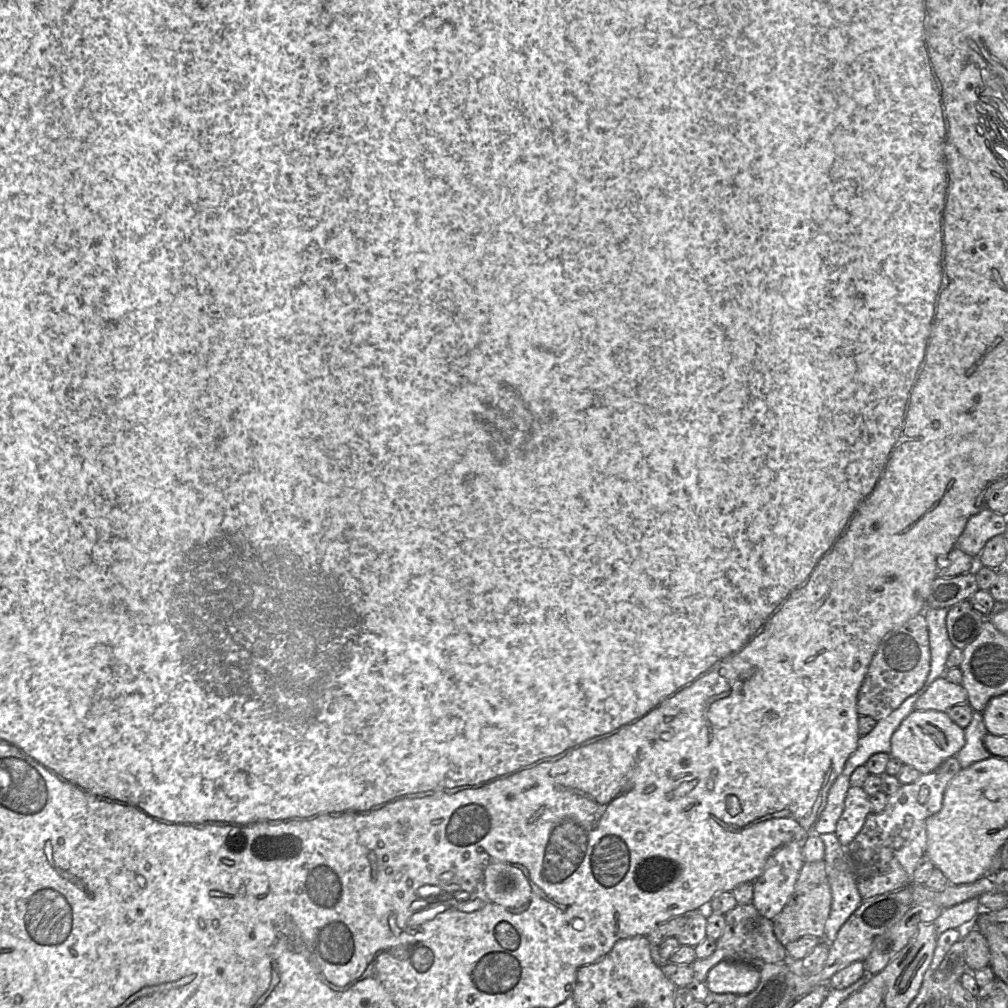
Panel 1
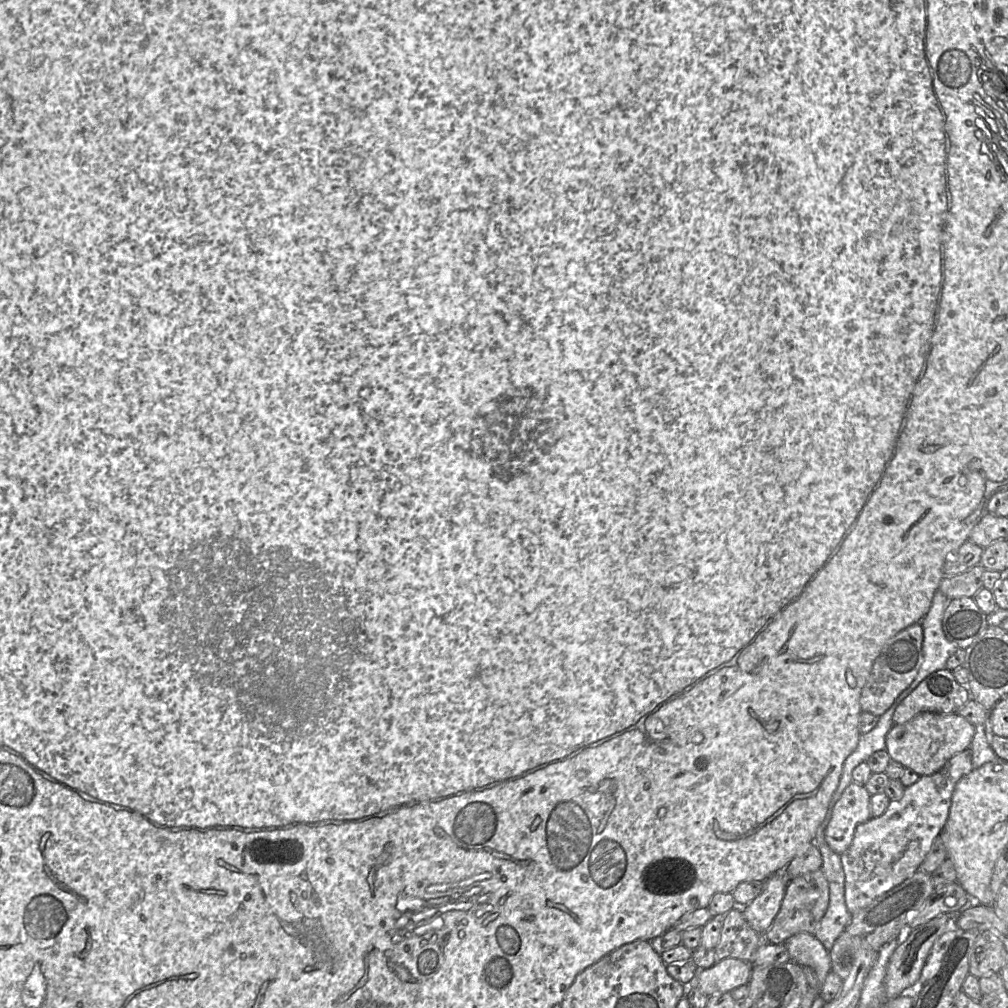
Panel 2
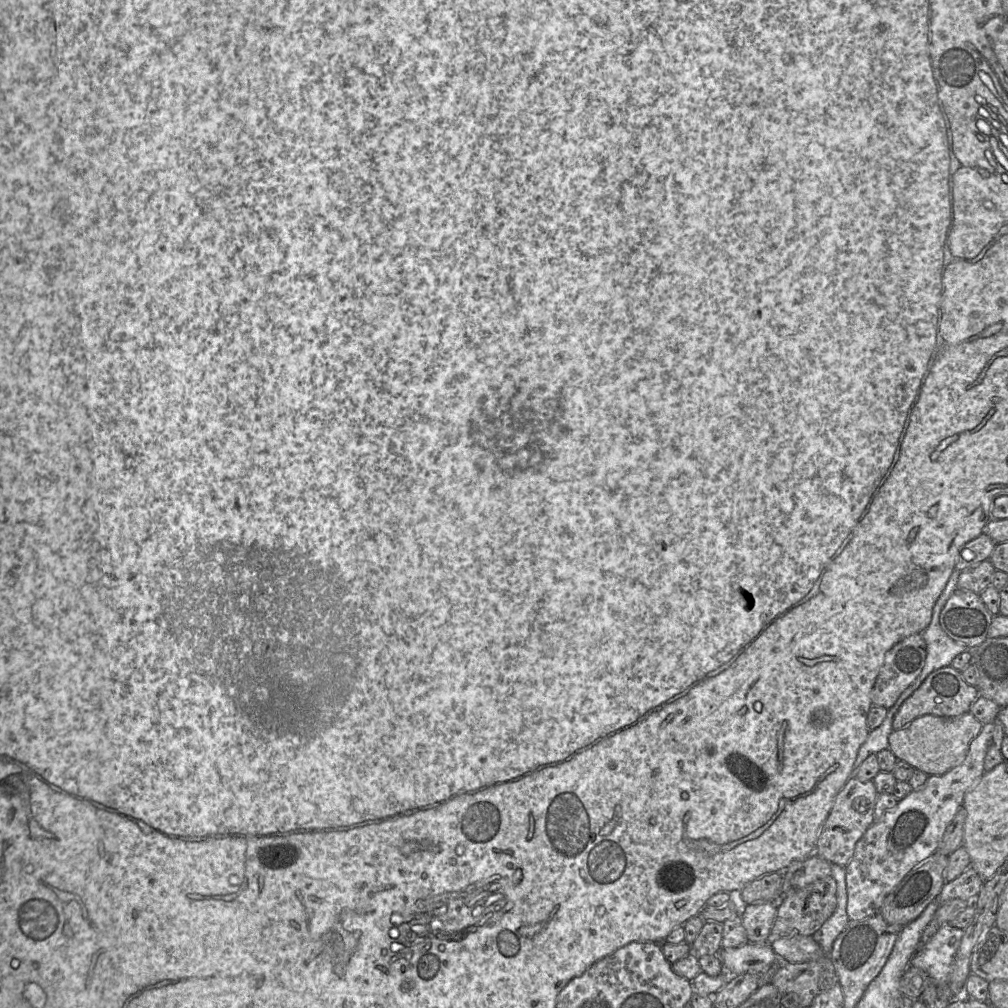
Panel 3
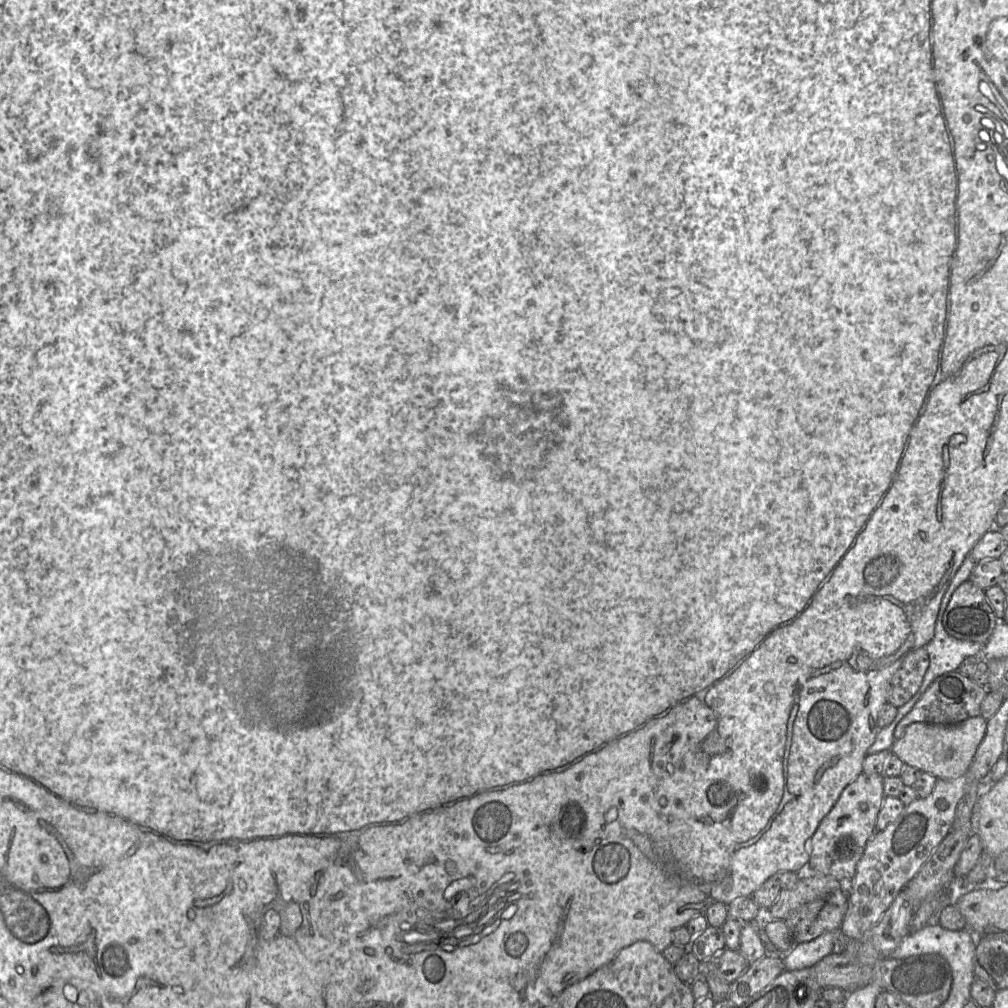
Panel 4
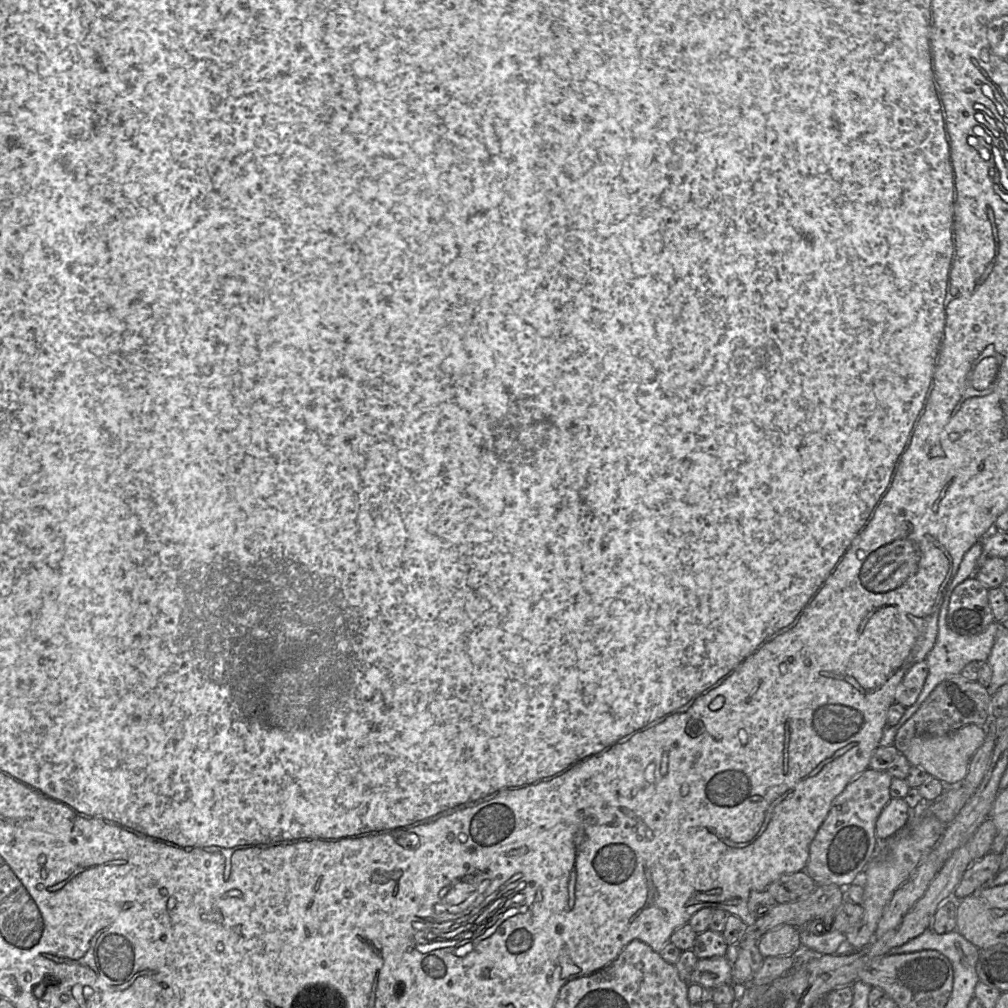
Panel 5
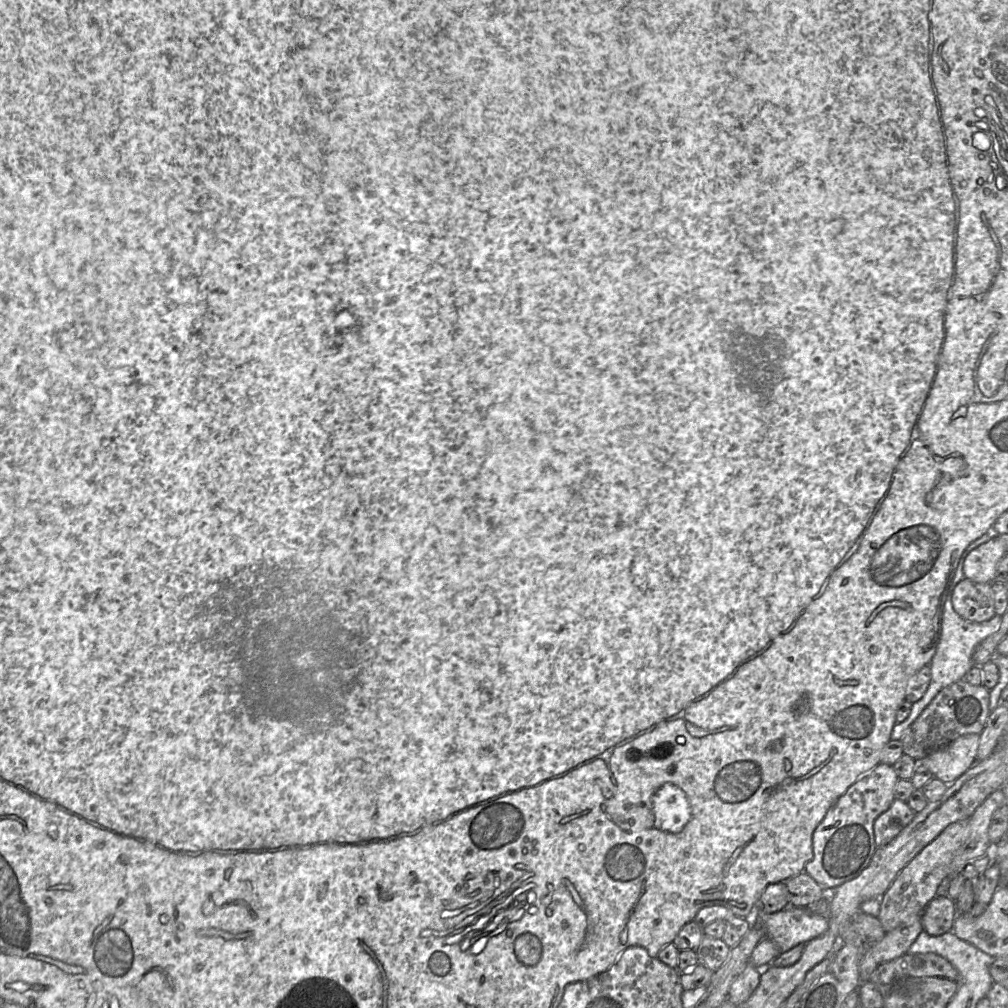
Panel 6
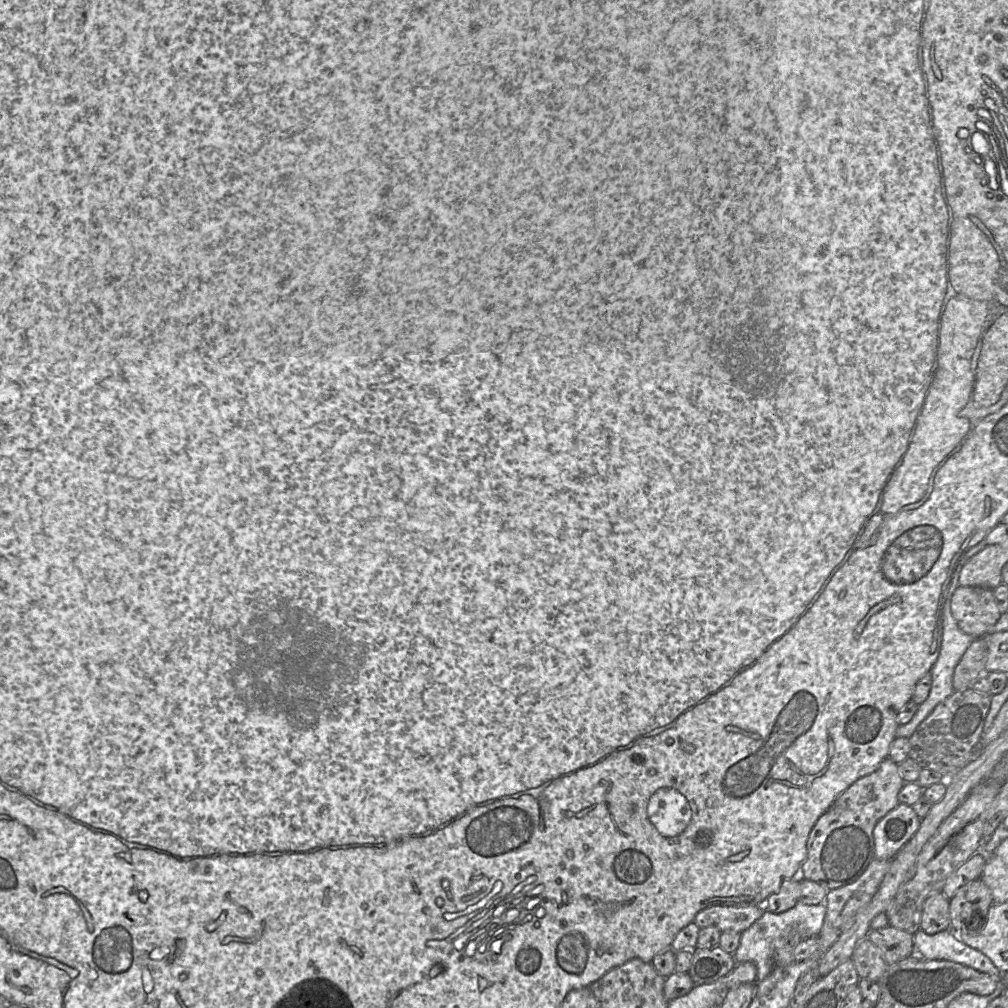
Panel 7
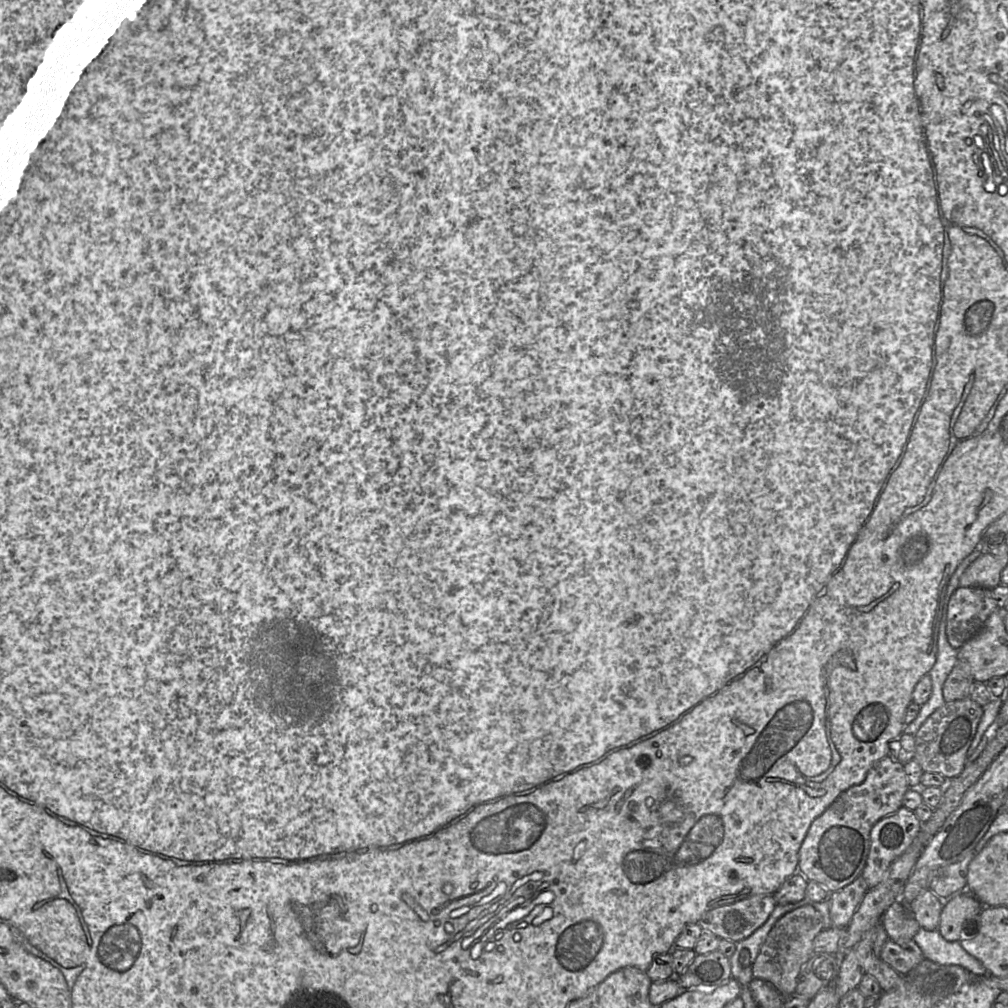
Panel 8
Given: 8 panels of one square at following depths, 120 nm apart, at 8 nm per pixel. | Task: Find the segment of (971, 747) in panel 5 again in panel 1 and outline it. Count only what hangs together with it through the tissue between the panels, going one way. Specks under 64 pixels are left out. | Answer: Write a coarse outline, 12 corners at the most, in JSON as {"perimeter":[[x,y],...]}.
{"perimeter":[[913,710],[889,755],[927,774],[964,744],[946,712]]}

